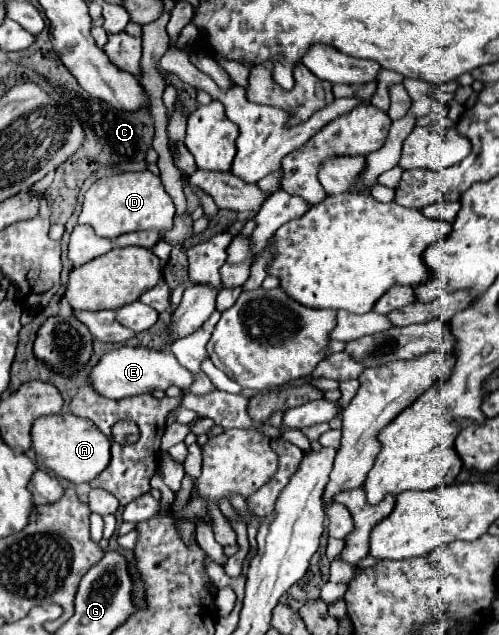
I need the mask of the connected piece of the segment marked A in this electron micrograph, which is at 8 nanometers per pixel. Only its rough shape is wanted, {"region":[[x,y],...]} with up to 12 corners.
{"region":[[70,411],[36,419],[40,467],[76,485],[110,459],[108,437]]}

